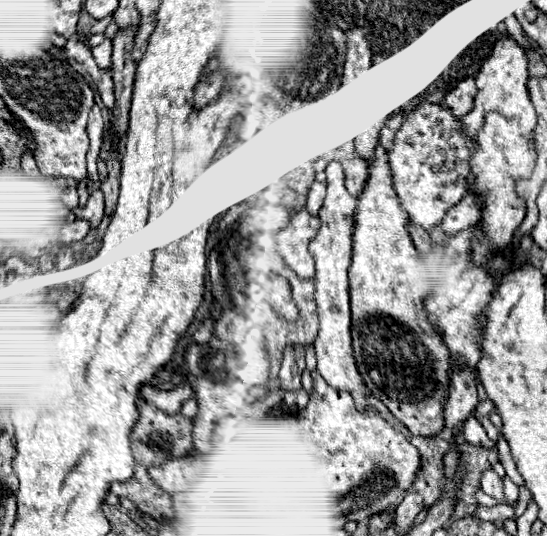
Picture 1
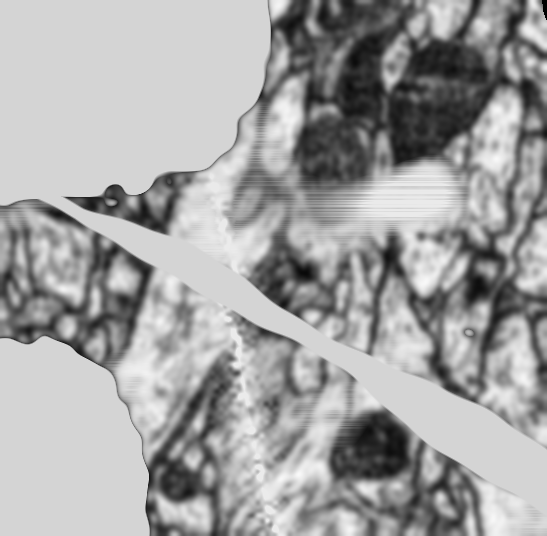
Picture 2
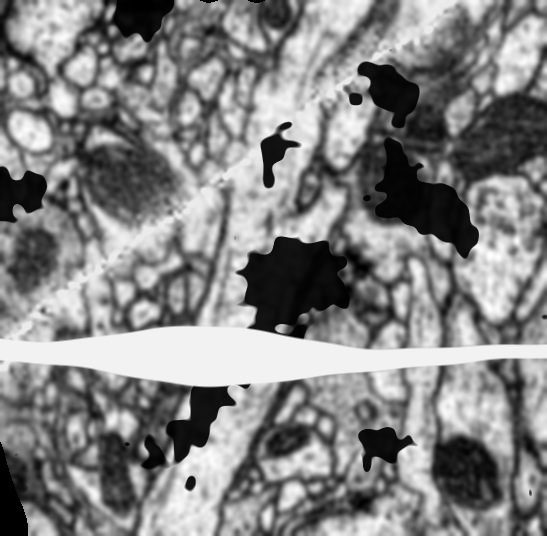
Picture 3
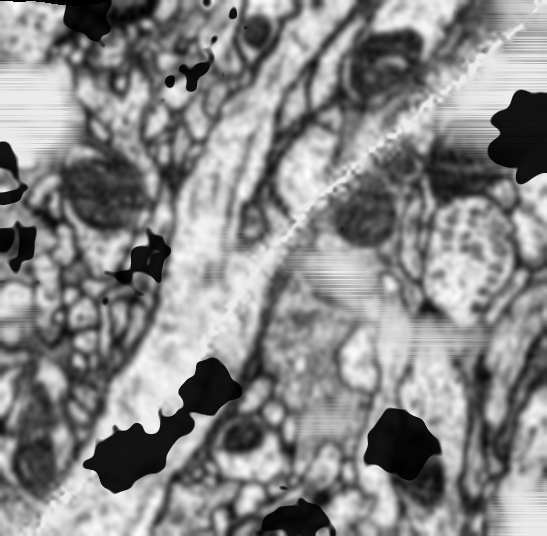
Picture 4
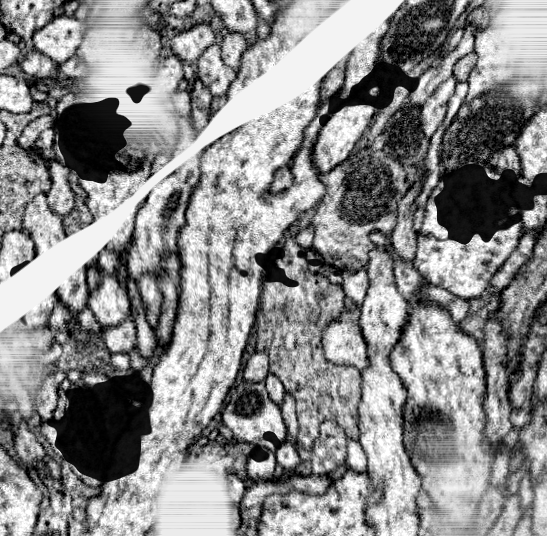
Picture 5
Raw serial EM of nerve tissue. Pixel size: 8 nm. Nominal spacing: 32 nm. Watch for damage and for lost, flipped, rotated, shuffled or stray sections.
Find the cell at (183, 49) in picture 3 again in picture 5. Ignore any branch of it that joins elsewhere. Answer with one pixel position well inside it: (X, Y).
(186, 7)

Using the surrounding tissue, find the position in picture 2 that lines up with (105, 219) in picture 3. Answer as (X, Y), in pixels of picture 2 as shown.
(30, 214)

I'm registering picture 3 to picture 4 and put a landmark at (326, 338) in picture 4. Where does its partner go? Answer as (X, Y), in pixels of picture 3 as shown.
(355, 333)

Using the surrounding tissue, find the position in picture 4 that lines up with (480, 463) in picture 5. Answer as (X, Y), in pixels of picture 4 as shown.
(461, 506)

